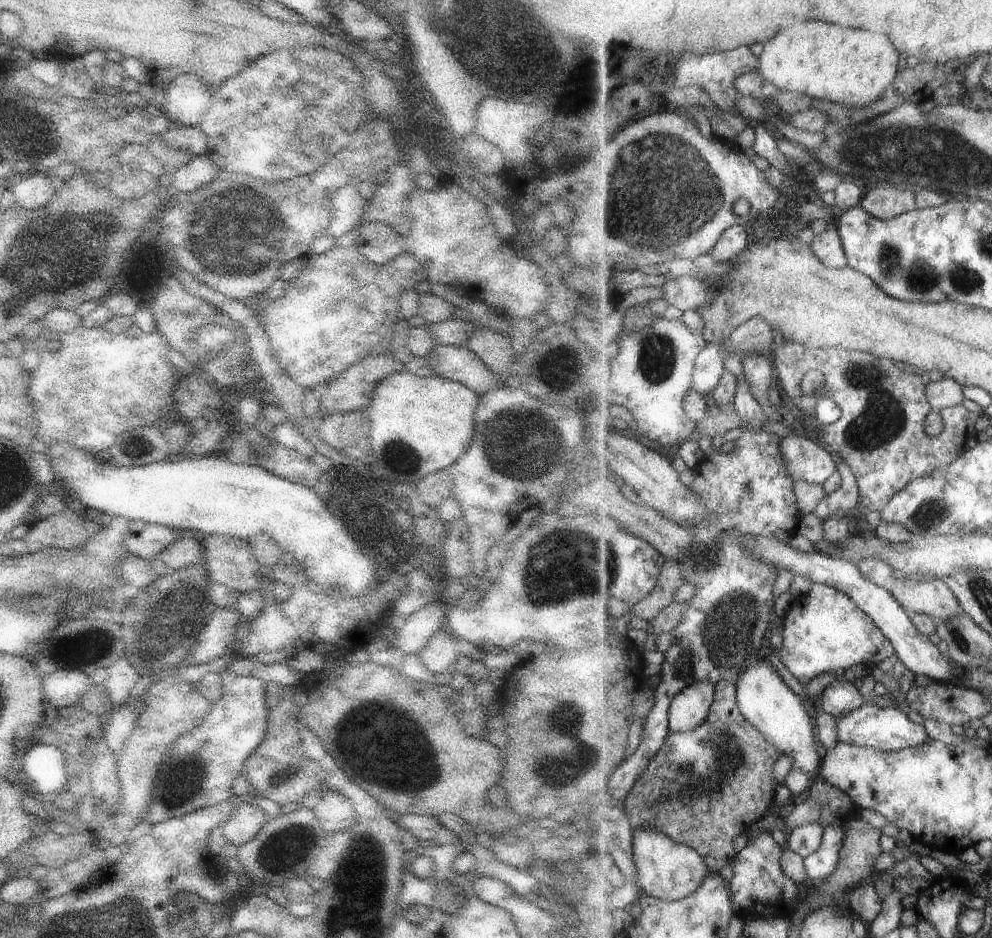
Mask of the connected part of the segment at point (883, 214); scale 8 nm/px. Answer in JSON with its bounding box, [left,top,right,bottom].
[861,186,917,220]

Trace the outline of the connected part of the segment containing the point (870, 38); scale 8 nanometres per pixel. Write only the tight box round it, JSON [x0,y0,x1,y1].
[760,20,902,108]

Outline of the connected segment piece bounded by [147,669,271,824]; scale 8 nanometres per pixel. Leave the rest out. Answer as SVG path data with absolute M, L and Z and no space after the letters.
M231 670L221 673L222 696L213 704L208 718L200 728L184 734L176 740L172 750L166 755L164 764L155 776L154 794L150 805L147 821L152 824L164 822L170 818L180 817L226 802L232 795L232 784L242 774L246 760L258 750L268 730L268 706L266 706L266 684L255 676L240 676Z

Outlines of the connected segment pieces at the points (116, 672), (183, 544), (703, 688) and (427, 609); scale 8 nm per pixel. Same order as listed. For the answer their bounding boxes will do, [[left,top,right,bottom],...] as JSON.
[[104,656,140,707],[157,535,204,572],[669,680,717,732],[391,602,447,654]]

